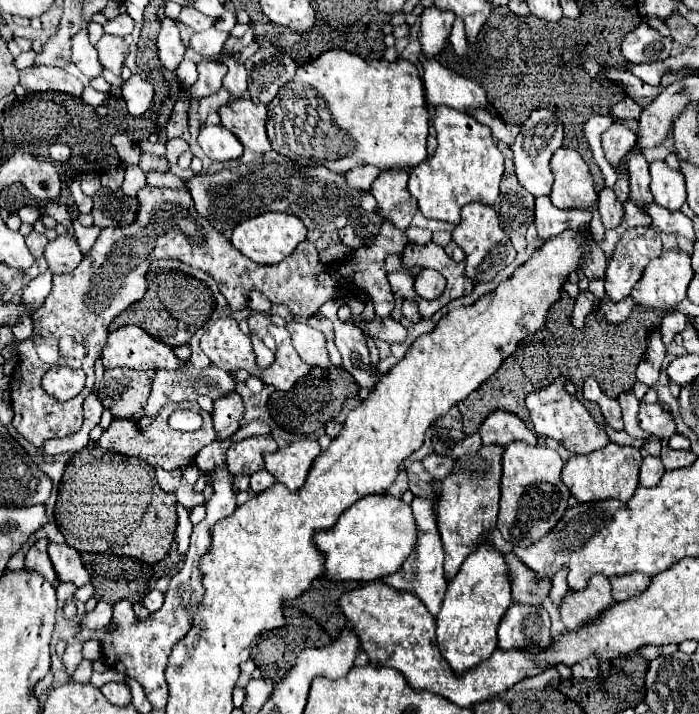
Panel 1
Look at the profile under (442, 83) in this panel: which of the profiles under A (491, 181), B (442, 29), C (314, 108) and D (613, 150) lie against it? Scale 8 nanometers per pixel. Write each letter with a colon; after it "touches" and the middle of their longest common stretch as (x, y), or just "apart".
A: touches (454, 108)
B: touches (428, 57)
C: touches (425, 92)
D: apart

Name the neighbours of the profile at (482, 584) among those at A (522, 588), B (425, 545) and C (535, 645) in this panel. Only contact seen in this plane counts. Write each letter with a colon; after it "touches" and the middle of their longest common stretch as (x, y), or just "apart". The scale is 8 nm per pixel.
A: touches (508, 577)
B: touches (442, 600)
C: touches (499, 624)

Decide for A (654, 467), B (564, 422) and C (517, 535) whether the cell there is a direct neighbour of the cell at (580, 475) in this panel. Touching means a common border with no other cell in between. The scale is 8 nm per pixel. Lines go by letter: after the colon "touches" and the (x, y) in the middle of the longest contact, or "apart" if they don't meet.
A: touches (639, 469)
B: touches (592, 451)
C: touches (563, 482)

